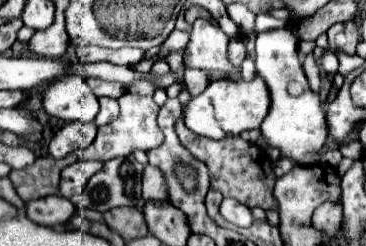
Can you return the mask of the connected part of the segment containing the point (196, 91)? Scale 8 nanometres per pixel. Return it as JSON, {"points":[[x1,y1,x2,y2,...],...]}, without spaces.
{"points":[[191,68,183,74,183,80,185,80,185,86,187,86,191,96,199,96,207,88,207,84,209,84,209,78,207,78,205,72,191,70]]}

